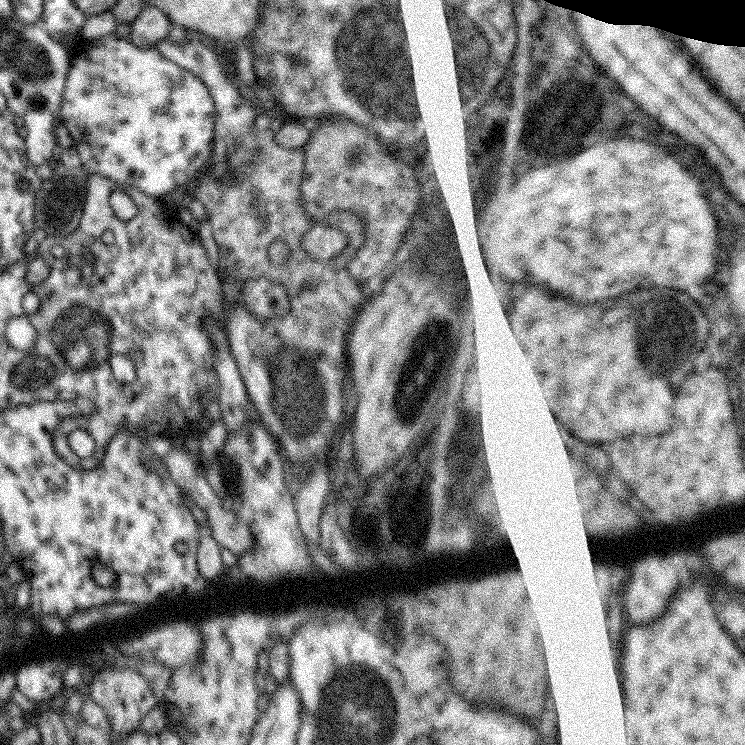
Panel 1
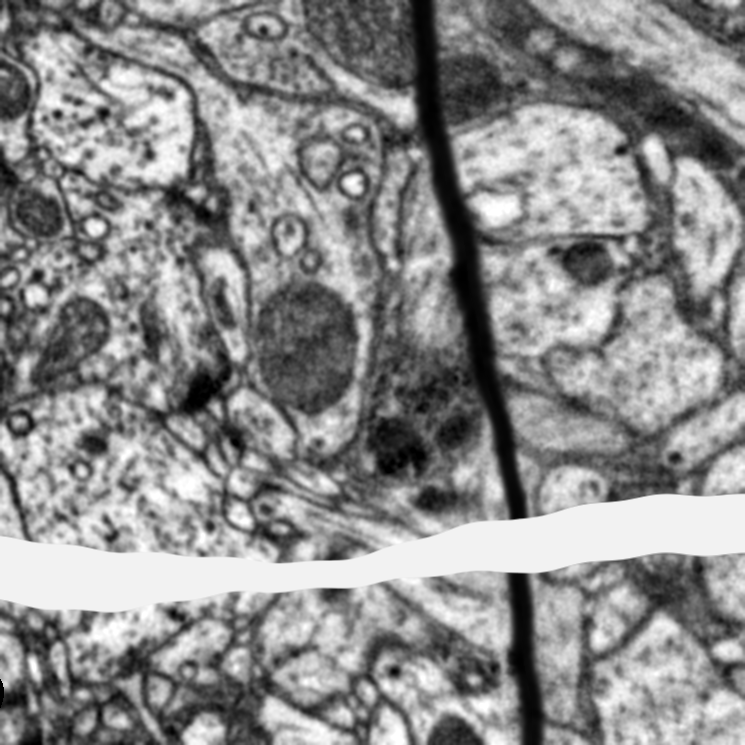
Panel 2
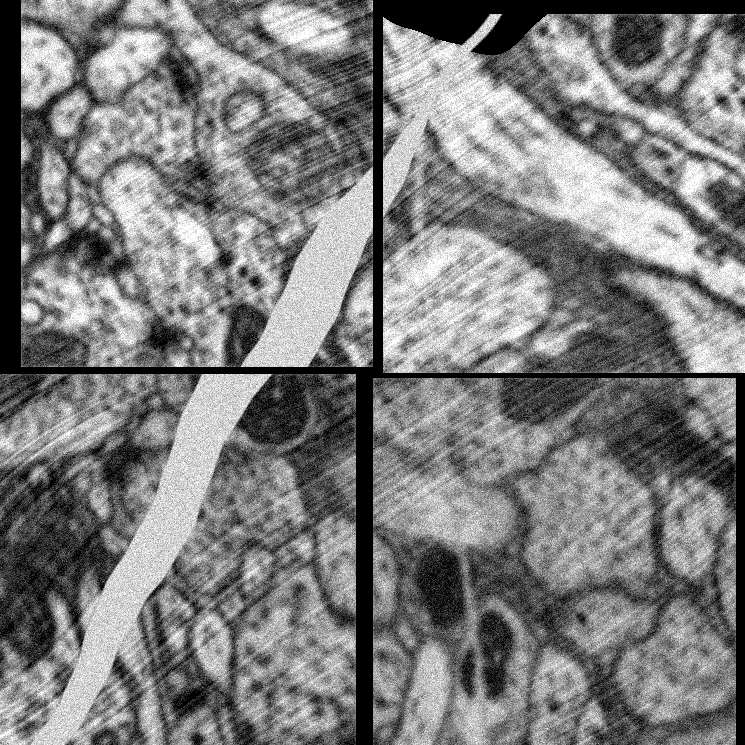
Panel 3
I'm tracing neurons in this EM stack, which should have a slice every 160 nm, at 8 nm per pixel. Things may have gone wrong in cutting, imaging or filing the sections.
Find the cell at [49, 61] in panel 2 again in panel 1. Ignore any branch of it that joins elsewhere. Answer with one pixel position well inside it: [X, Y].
[137, 119]

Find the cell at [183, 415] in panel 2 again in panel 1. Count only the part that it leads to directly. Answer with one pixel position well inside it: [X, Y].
[228, 533]

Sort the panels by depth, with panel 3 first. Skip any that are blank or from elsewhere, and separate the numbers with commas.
3, 1, 2

